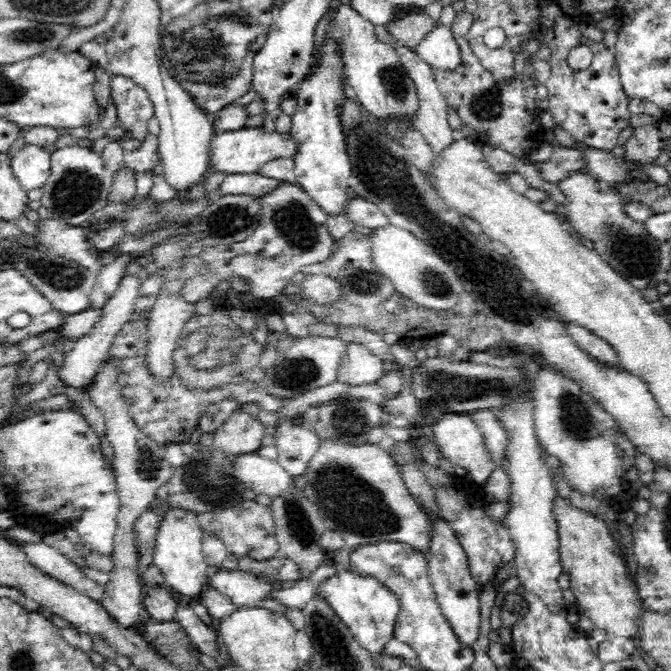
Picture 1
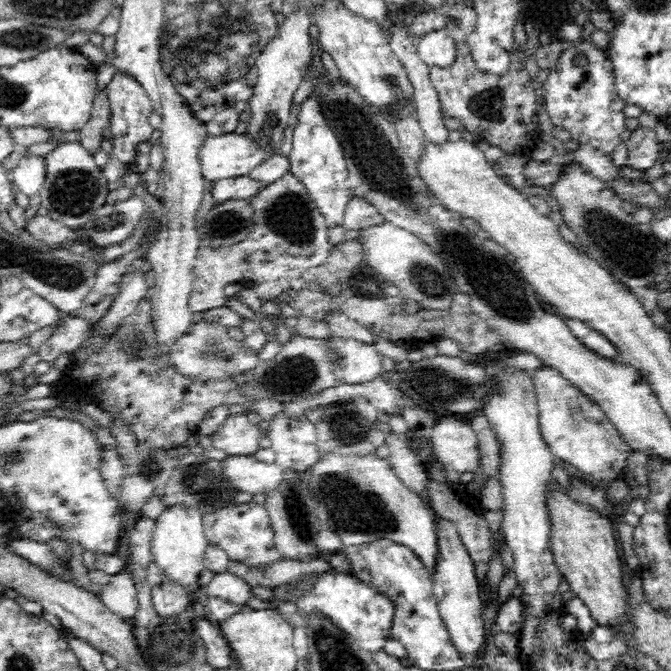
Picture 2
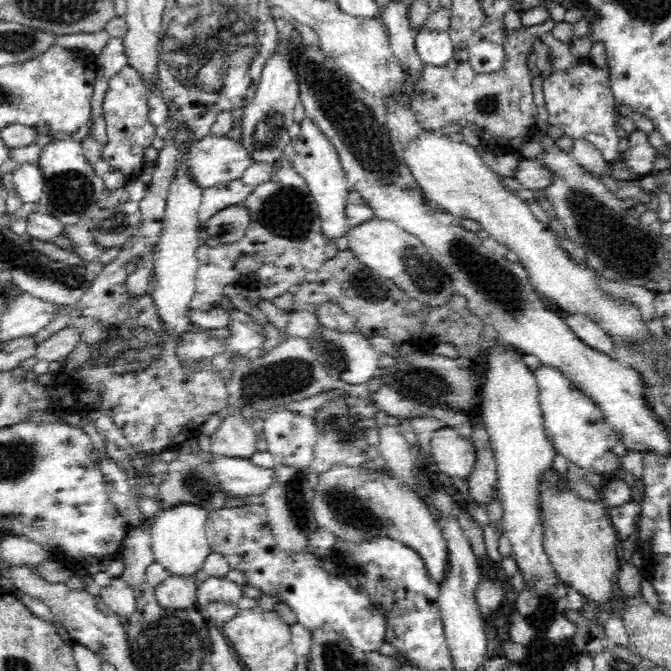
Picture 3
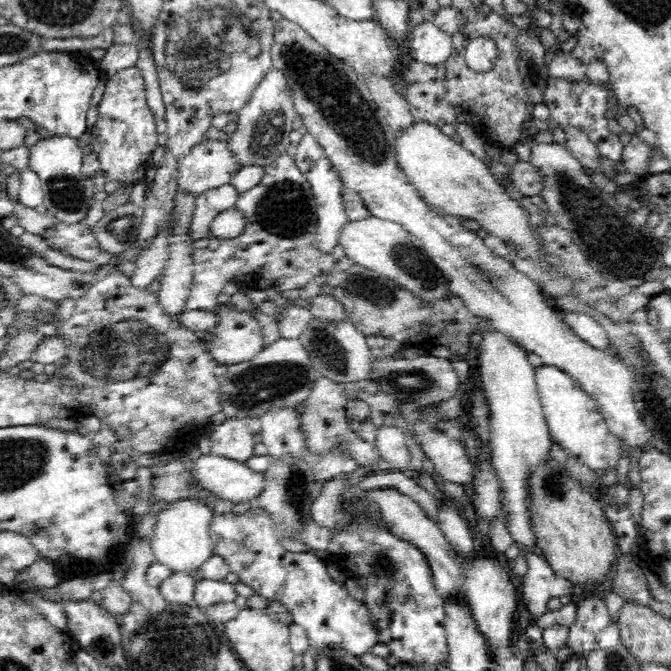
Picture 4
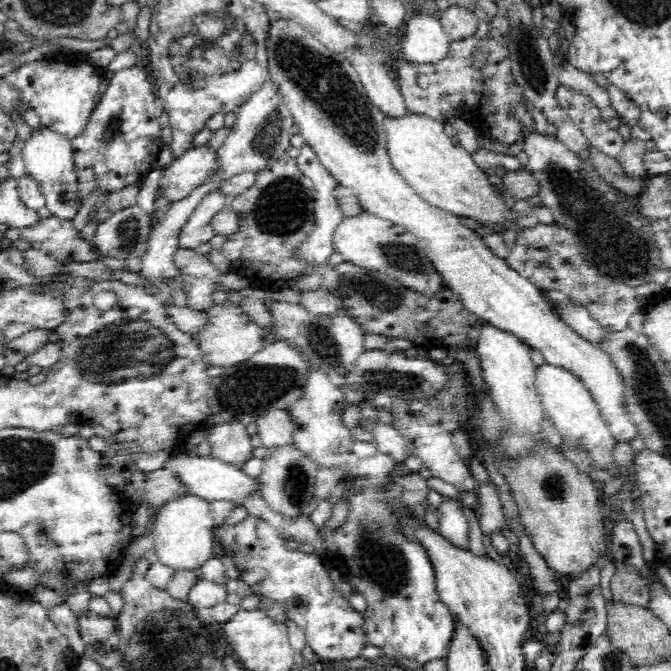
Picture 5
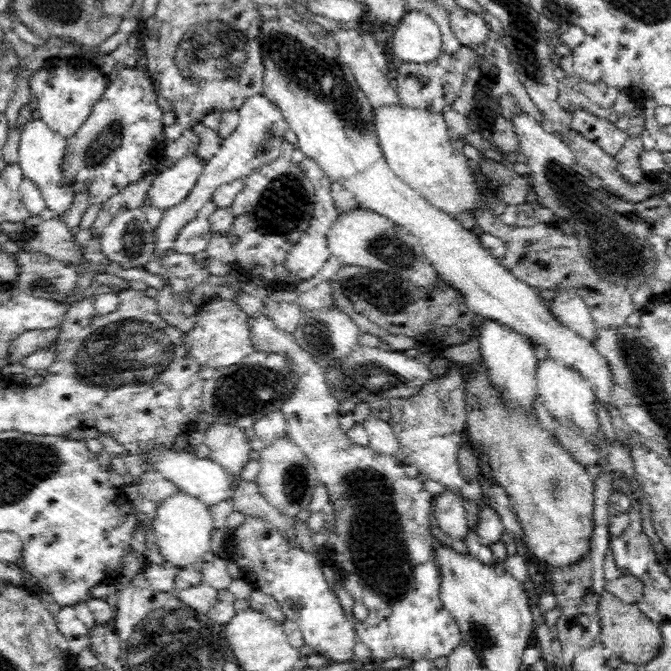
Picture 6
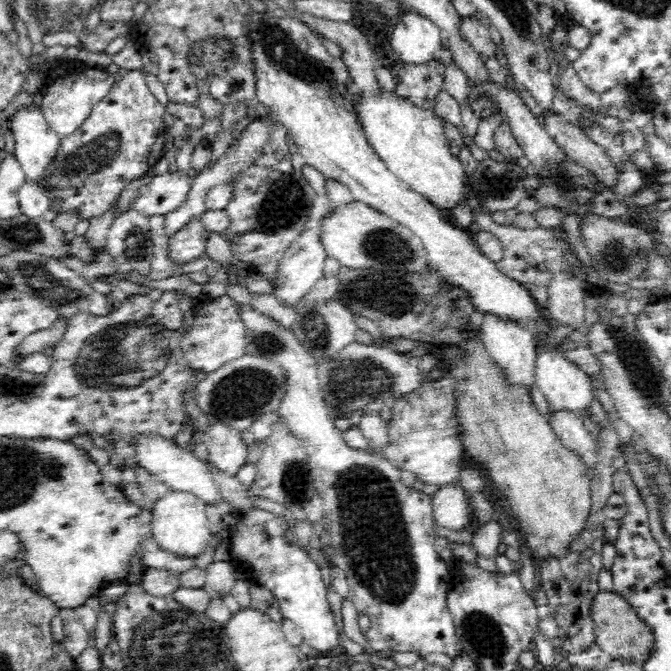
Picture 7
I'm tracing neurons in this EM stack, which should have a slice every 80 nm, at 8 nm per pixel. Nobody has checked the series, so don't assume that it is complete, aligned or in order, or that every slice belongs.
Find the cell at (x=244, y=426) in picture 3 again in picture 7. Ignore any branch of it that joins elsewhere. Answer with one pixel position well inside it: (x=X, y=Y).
(x=228, y=452)

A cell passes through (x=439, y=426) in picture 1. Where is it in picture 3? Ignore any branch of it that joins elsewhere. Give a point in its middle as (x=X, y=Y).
(x=455, y=455)

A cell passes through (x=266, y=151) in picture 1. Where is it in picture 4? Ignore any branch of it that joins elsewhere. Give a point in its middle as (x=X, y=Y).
(x=212, y=164)

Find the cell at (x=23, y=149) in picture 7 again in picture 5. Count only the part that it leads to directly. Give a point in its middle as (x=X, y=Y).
(x=50, y=158)

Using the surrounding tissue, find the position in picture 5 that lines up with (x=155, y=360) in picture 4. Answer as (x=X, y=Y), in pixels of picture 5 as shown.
(x=155, y=360)

